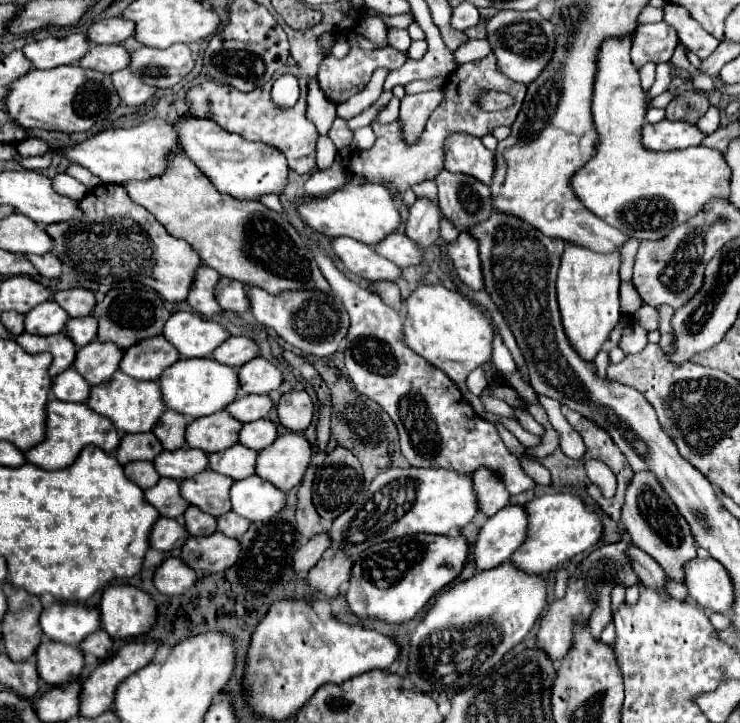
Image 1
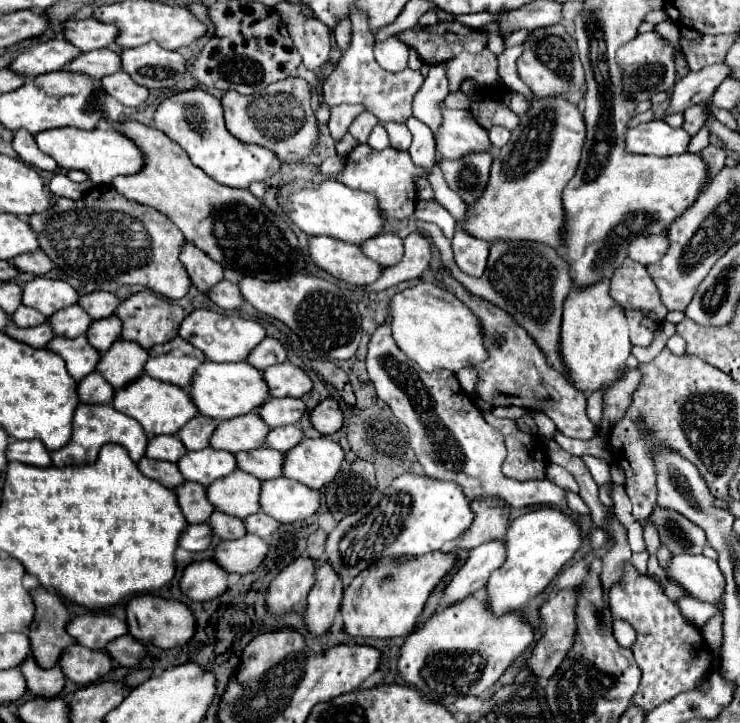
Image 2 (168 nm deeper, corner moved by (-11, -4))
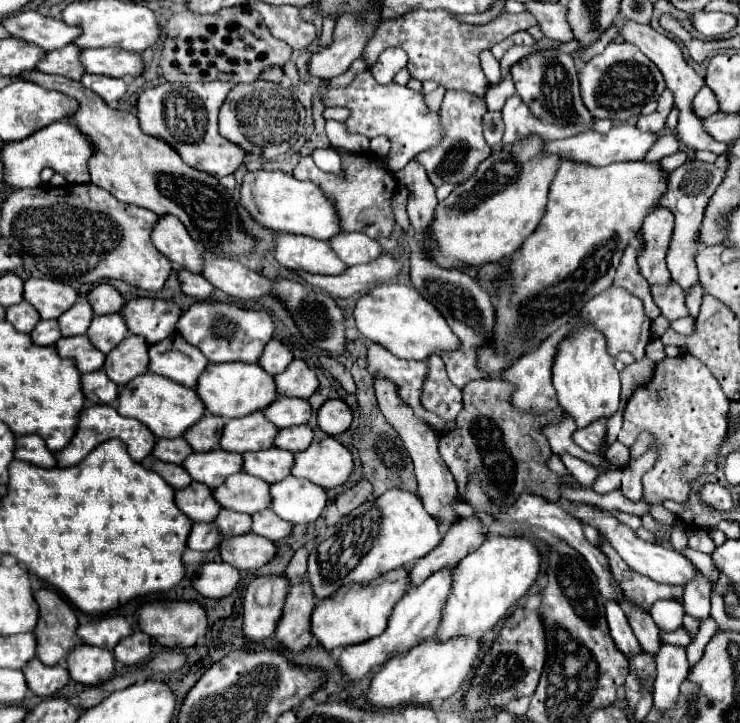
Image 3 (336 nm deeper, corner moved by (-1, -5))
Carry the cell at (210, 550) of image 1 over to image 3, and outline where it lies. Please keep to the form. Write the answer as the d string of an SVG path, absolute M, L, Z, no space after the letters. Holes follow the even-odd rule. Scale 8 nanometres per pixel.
M255 533L225 537L219 545L221 559L239 571L255 571L271 561L275 553L275 543Z

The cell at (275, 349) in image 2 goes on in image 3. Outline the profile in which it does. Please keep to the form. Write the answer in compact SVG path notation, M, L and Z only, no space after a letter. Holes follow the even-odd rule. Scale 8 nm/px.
M271 339L271 341L265 345L265 349L263 349L263 353L261 353L261 357L259 357L257 363L259 363L269 375L277 375L277 373L285 371L291 361L293 361L293 353L291 353L283 343L279 343L277 339Z

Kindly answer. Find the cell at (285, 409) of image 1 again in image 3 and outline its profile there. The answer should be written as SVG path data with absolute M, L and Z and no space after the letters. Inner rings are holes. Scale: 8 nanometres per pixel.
M341 399L325 401L317 411L319 429L333 437L347 431L351 425L351 419L353 419L353 409L349 409L347 403L343 403Z

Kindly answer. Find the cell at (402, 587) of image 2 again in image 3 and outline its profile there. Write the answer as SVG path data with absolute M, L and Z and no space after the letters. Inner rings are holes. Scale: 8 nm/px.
M405 567L383 575L377 585L361 585L361 583L343 585L331 597L315 605L315 611L311 615L311 631L325 649L335 649L339 645L355 645L371 637L377 637L385 631L393 607L405 595L407 589L409 589L409 571Z

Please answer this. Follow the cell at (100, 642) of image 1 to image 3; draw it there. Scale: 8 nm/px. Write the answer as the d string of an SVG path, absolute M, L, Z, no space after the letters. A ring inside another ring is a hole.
M135 631L129 637L125 637L125 641L119 641L113 647L113 655L115 661L123 663L123 665L139 665L143 661L147 661L151 653L151 639L145 637L145 633Z

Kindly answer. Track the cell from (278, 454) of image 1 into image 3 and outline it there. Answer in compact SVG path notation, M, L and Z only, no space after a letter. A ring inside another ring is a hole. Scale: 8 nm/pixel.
M335 437L313 441L309 449L295 453L293 477L309 479L325 489L345 485L353 471L353 455Z

